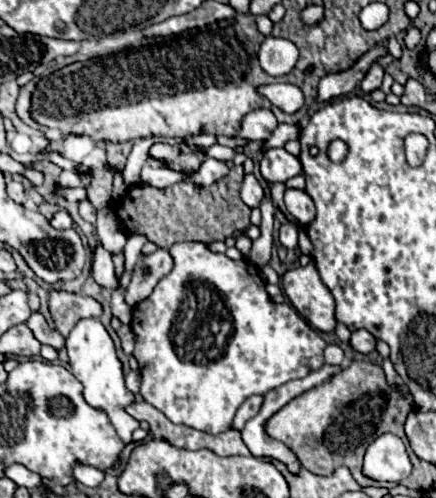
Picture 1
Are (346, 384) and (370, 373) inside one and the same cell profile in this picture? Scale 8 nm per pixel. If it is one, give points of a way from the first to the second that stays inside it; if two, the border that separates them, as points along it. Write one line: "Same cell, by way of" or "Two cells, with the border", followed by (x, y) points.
Same cell, by way of (358, 377)

